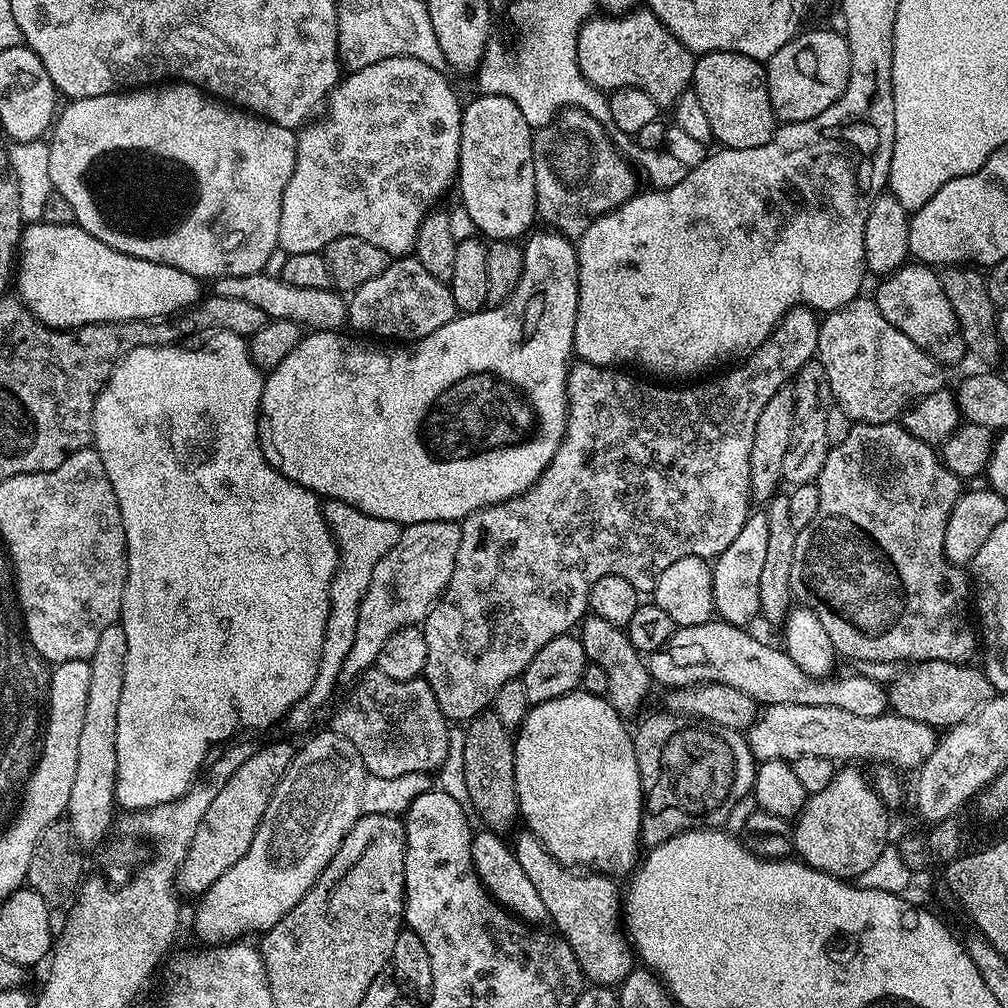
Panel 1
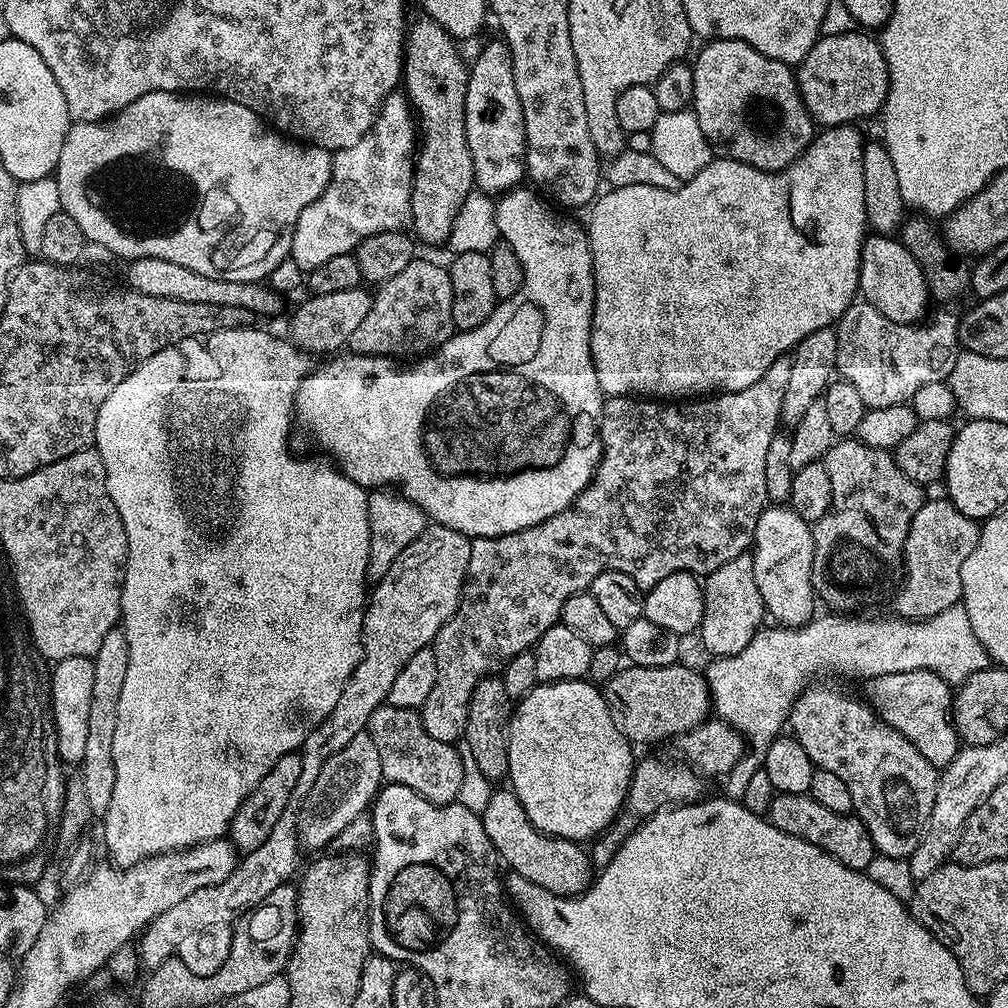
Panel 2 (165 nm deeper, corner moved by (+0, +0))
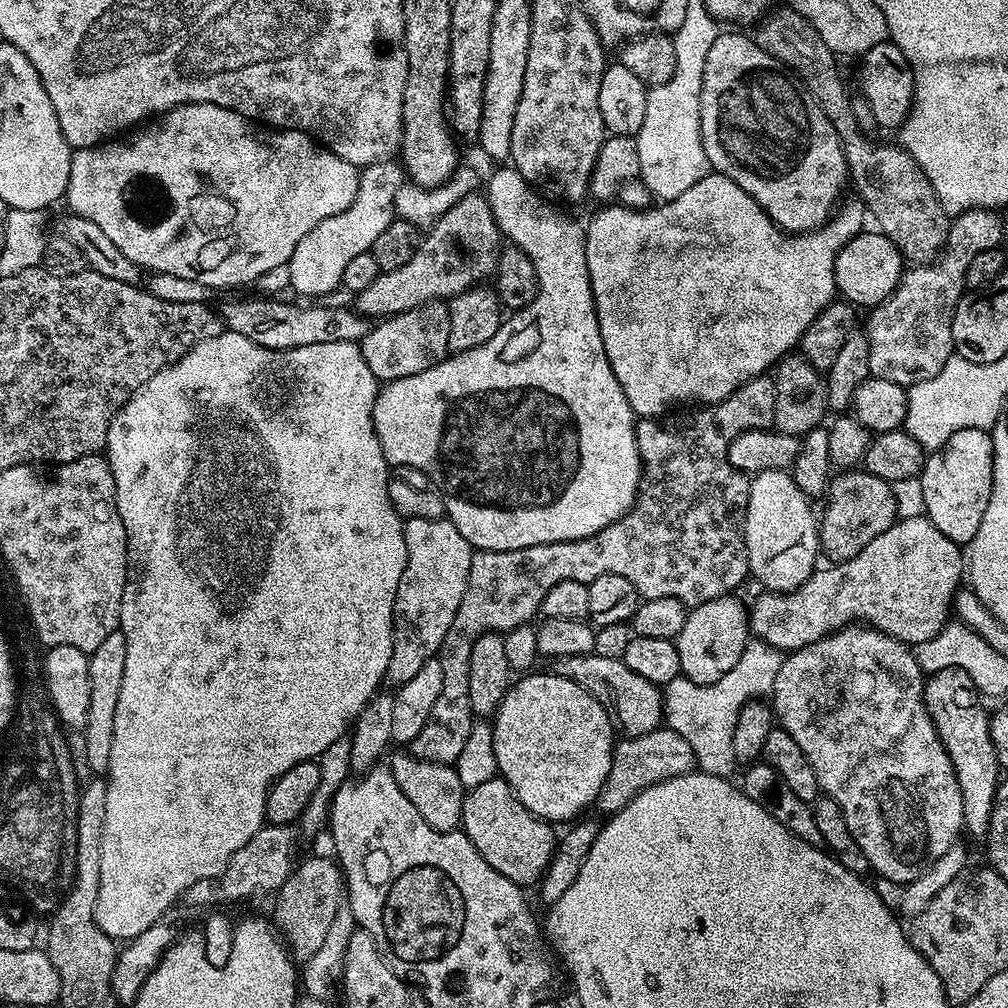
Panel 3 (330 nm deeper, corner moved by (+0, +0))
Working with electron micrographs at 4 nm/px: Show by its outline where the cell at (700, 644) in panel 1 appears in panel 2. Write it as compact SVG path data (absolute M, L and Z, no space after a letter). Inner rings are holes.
M910 670L902 674L882 674L867 681L867 703L871 704L881 720L885 720L898 734L905 736L937 769L947 766L962 747L952 723L953 685L936 672Z

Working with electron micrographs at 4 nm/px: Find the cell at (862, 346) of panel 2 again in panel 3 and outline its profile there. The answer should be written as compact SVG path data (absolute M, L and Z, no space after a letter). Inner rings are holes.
M975 208L966 210L961 216L955 217L949 223L948 237L939 257L930 264L917 264L909 267L900 277L896 289L881 304L877 304L867 313L868 357L870 358L870 373L873 377L903 386L911 386L920 380L934 378L934 374L938 374L938 370L946 366L948 359L954 355L952 323L954 322L954 310L966 291L964 275L972 259L977 254L982 254L982 250L1001 247L1000 239L1004 236L1004 224L1000 221L1000 215L999 211L990 208Z

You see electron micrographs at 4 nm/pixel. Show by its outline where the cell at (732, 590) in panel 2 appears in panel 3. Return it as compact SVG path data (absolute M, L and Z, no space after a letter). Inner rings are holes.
M736 594L719 596L705 604L695 605L689 611L686 626L682 626L682 634L678 634L675 638L678 662L680 663L680 675L685 676L691 682L712 683L718 681L718 678L729 673L737 665L750 639L750 629L748 627L749 609L738 597L739 595Z

